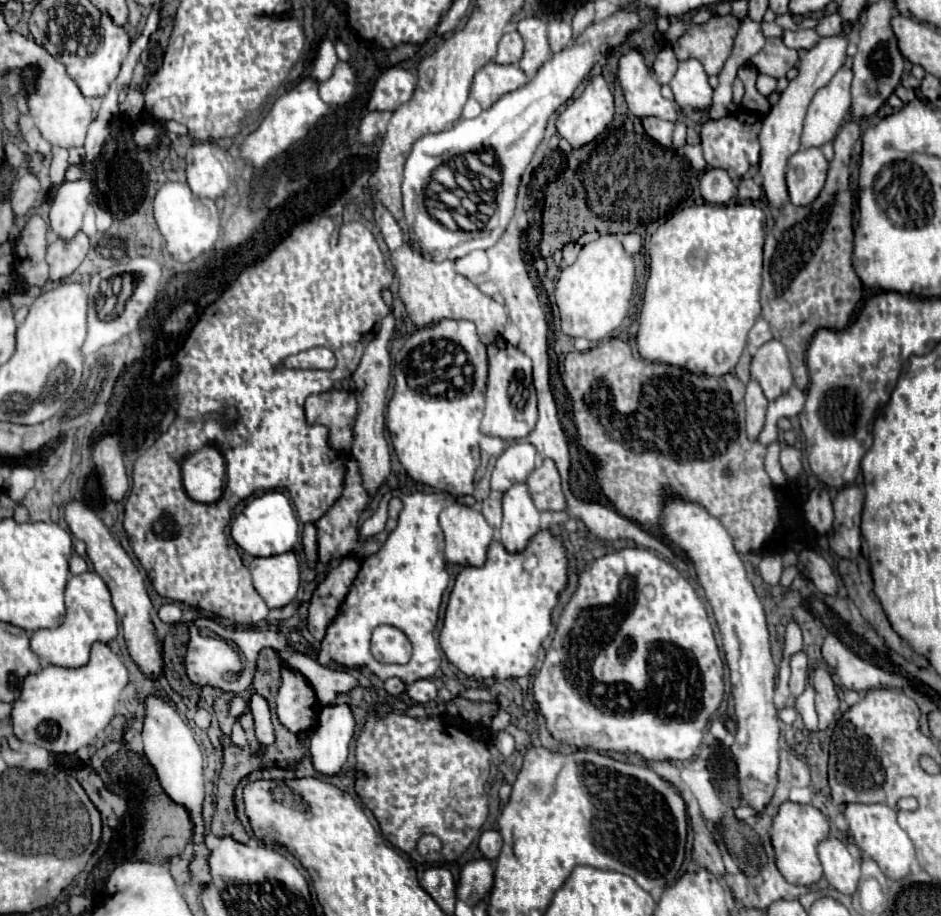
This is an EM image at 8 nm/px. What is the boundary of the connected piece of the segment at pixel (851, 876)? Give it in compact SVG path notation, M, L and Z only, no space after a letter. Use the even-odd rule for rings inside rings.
M827 837L817 845L817 855L823 865L823 875L831 887L845 895L853 895L861 879L859 861L849 853L847 845L837 837Z

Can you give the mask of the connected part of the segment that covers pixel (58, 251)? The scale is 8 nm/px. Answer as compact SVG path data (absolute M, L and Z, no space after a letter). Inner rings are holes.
M77 233L77 237L71 243L55 241L47 249L47 265L49 265L49 281L59 281L69 277L85 259L89 251L89 239L83 233Z

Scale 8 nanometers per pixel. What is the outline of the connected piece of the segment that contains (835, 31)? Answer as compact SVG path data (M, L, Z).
M833 13L833 15L825 15L819 19L819 27L817 27L817 33L821 33L821 37L835 37L835 35L841 35L845 29L845 21L839 13Z

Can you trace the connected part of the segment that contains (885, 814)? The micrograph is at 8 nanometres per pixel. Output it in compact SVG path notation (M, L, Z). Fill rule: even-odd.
M849 803L845 807L845 819L849 823L849 829L853 833L853 839L857 843L857 847L869 855L873 861L877 861L877 865L881 867L881 871L889 877L889 879L903 879L909 869L911 863L915 861L915 847L909 841L907 833L897 825L897 813L895 809L889 809L887 805L863 805L863 803Z

